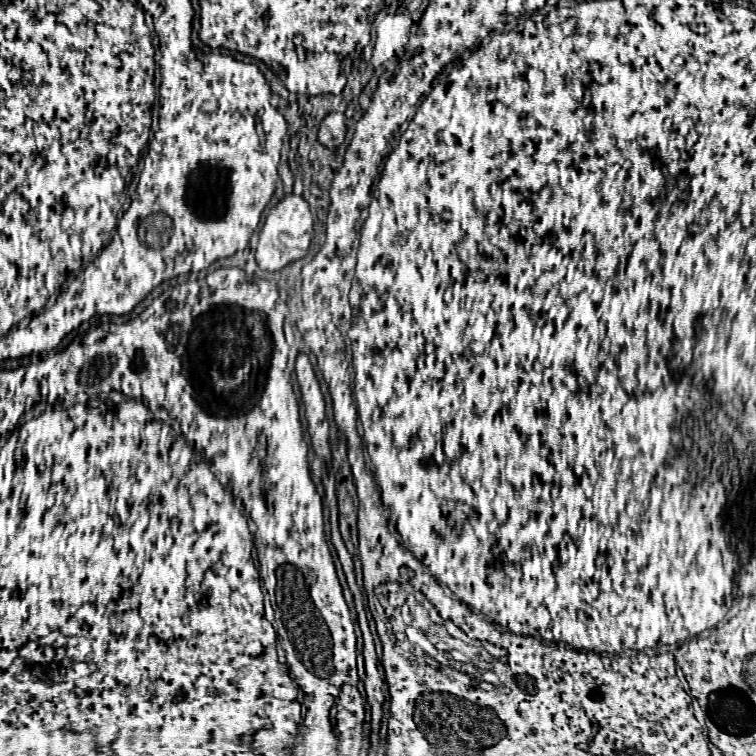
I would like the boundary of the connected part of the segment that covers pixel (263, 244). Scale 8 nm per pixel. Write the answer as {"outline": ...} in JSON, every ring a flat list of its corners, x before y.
{"outline":[[287,195,279,201,265,219,257,245,257,265,265,271,281,271,285,265,303,259,307,255,309,243,313,239,313,215,309,203,301,195]]}

